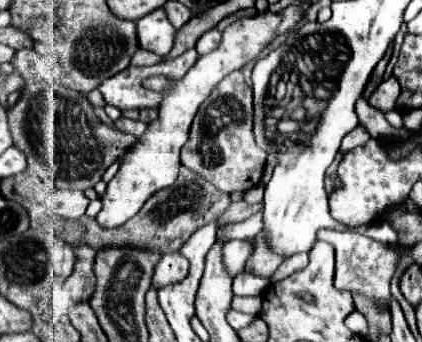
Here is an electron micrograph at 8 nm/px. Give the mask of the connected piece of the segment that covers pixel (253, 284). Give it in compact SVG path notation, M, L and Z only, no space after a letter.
M242 272L234 277L232 290L238 296L263 296L265 290L269 288L269 280L257 278L253 274Z

